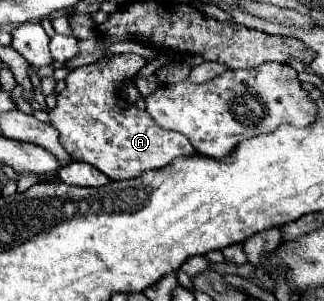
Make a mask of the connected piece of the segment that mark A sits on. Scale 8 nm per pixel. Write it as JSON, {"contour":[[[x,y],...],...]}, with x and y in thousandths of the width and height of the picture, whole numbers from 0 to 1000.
{"contour":[[[392,176],[392,183],[349,183],[336,203],[299,203],[269,223],[238,223],[207,249],[207,289],[176,316],[176,355],[151,369],[157,415],[182,435],[182,468],[201,488],[201,502],[231,535],[262,535],[287,555],[299,555],[312,575],[324,575],[343,601],[380,601],[429,588],[441,568],[460,561],[497,561],[540,535],[546,522],[583,522],[602,508],[590,468],[565,455],[546,435],[497,429],[472,389],[454,369],[429,369],[417,349],[398,349],[367,329],[361,316],[361,269],[367,262],[404,262],[417,256],[441,223],[454,196]]]}

